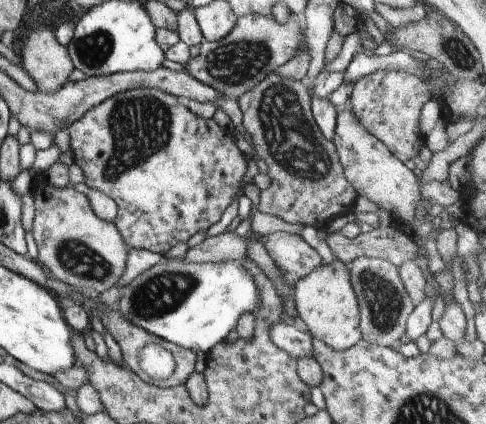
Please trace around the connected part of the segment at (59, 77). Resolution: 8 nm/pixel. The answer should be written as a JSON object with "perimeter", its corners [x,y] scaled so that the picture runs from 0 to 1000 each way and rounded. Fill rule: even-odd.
{"perimeter":[[[66,52],[66,71],[49,97],[49,113],[43,118],[43,146],[47,165],[70,193],[82,217],[115,217],[140,189],[140,175],[148,170],[150,151],[134,108],[119,104],[113,85],[95,64],[80,61]]]}

